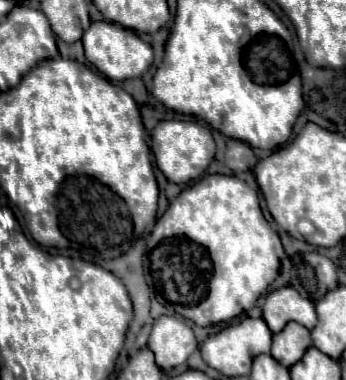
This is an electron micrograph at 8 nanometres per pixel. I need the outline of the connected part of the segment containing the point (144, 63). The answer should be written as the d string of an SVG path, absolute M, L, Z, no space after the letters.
M91 22L91 26L83 32L81 38L85 46L85 58L109 80L121 82L127 78L137 78L149 70L153 64L153 48L145 44L135 32L113 24L113 22Z

